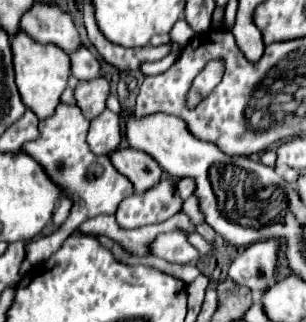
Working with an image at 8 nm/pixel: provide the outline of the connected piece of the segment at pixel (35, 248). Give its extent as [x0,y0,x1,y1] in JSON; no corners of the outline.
[22,103,134,265]

